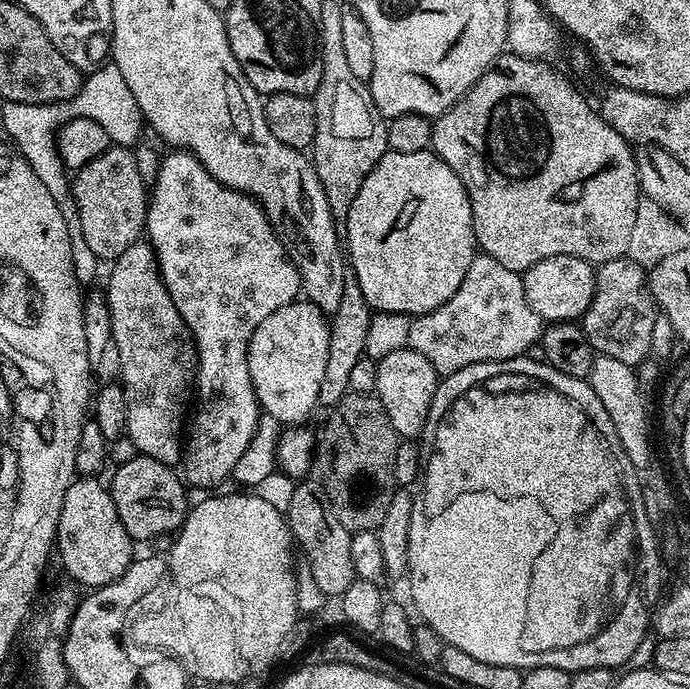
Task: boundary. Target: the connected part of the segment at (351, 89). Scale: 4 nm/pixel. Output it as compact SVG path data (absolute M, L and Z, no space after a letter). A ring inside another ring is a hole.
M339 30L324 32L322 82L315 93L314 103L316 129L310 159L322 182L326 202L330 202L332 216L337 222L343 222L348 219L358 190L362 190L362 182L366 182L366 174L374 170L376 163L389 151L389 146L385 117L374 106L369 85L352 78Z

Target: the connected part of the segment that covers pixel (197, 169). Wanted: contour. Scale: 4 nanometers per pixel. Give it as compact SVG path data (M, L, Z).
M187 150L169 151L169 156L165 155L160 162L160 169L156 171L156 179L151 181L150 195L148 198L148 217L144 220L146 229L147 243L152 245L156 251L156 261L160 267L162 274L162 282L166 286L166 290L170 294L170 298L174 302L174 306L178 306L178 314L182 314L182 322L186 322L188 332L192 336L192 342L196 345L196 362L197 369L194 373L194 396L200 399L200 405L196 408L196 417L191 417L190 427L186 432L186 443L182 448L182 476L189 485L192 484L196 488L214 488L216 490L220 483L231 477L234 470L234 464L238 462L238 458L246 453L246 448L250 446L260 427L260 418L262 419L262 409L256 400L254 386L251 384L250 370L247 366L248 343L254 330L258 329L266 318L270 317L276 310L281 310L284 306L295 301L301 295L300 287L300 271L294 266L294 262L284 252L282 242L276 236L276 231L270 226L270 222L266 218L264 209L261 208L257 200L244 192L236 192L232 188L227 188L222 182L218 182L208 173L202 166L202 162L198 162L198 158Z

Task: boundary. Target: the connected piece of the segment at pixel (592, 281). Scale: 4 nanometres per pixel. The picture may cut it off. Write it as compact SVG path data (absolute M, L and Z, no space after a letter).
M570 254L542 258L542 262L534 262L534 266L526 269L522 275L526 290L526 302L530 302L530 310L534 310L534 314L538 314L545 322L579 321L586 314L596 293L596 268L590 262L586 262L582 258L574 258Z

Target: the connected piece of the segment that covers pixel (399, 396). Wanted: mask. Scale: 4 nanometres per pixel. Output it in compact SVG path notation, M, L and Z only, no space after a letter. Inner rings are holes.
M403 348L394 350L394 354L386 354L386 358L375 361L376 388L374 395L382 402L386 414L390 418L390 426L394 426L397 436L416 438L426 426L426 418L430 414L430 406L434 402L434 394L438 383L438 373L418 350Z

